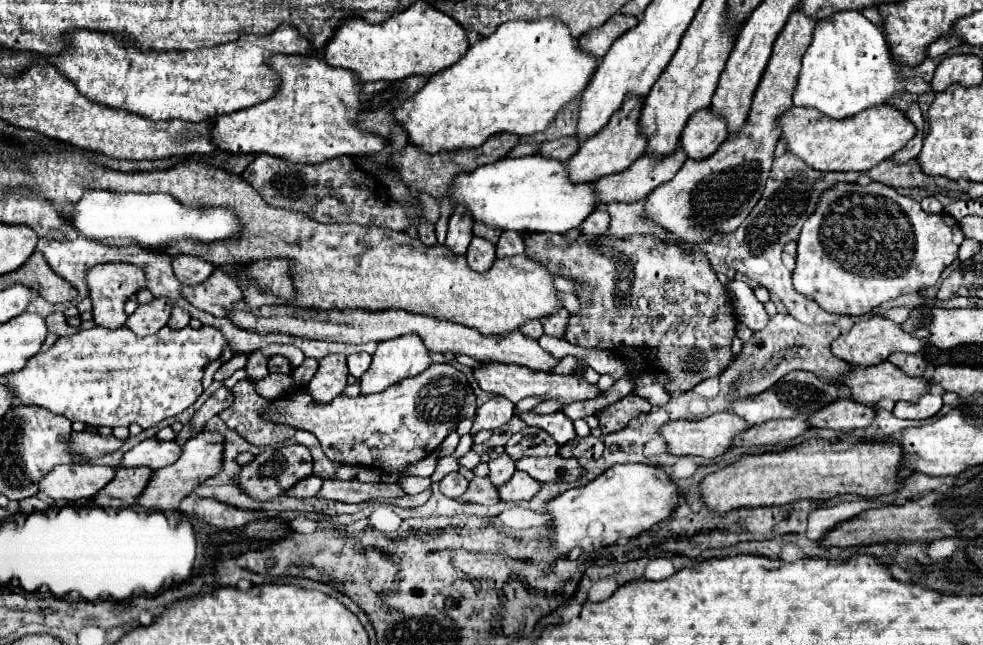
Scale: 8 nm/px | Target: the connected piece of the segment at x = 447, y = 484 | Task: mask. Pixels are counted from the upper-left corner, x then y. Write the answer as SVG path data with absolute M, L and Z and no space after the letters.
M451 472L451 474L447 474L447 476L439 482L439 486L441 486L441 492L443 492L445 496L449 496L449 498L459 498L459 496L467 490L469 482L467 482L459 472Z

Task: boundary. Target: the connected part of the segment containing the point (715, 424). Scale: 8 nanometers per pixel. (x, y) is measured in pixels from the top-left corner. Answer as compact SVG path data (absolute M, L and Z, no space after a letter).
M717 412L709 418L703 420L675 420L669 422L661 428L663 438L667 440L669 452L675 456L701 456L701 458L719 458L723 456L729 448L733 448L733 440L737 436L741 436L741 432L745 432L747 428L751 428L751 424L745 424L745 420L741 420L741 416L733 414L733 412Z

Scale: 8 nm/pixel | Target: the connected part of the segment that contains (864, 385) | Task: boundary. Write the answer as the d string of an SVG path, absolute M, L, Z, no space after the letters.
M887 360L877 366L855 368L845 384L851 388L853 400L861 404L877 404L883 398L893 402L917 400L931 390L931 382L925 376L909 376Z

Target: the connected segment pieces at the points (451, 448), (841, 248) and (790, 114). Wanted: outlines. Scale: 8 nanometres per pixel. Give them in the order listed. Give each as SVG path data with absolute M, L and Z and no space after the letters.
M451 432L437 448L435 448L435 456L437 458L441 458L441 456L451 456L453 452L455 452L455 448L457 448L457 442L459 442L459 434L457 432Z
M839 182L819 196L817 208L803 224L797 240L793 286L797 292L813 298L827 312L863 316L887 300L933 286L941 272L955 260L963 240L965 236L953 216L927 214L919 202L897 194L891 186L881 182L871 182L867 186Z
M881 104L867 108L865 112L845 118L831 120L817 110L789 108L777 118L777 128L781 128L781 138L785 140L785 150L793 152L799 160L815 170L869 170L891 158L901 150L913 136L915 126L905 118L903 112L893 106Z

